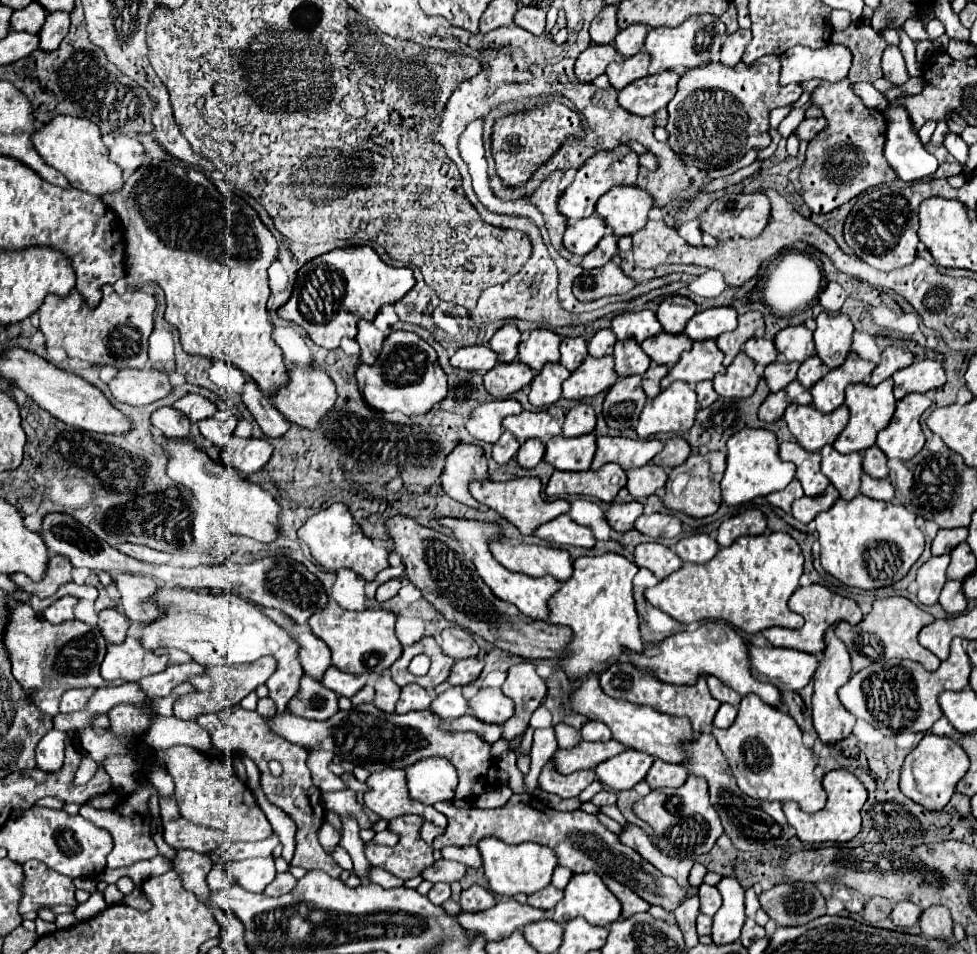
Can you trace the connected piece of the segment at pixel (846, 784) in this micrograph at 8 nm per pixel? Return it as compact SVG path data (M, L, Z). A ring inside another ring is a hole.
M832 770L824 776L822 786L828 794L826 806L816 814L804 814L794 802L784 802L784 814L788 824L796 830L796 836L802 842L848 842L860 832L860 810L866 802L866 788L862 782L848 770Z

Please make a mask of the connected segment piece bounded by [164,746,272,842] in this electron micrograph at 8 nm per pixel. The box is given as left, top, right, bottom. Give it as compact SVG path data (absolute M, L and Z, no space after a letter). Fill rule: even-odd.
M172 746L166 754L166 770L174 778L180 814L192 824L222 830L230 842L264 840L272 834L272 826L256 804L252 790L234 774L232 766L208 758L192 746Z

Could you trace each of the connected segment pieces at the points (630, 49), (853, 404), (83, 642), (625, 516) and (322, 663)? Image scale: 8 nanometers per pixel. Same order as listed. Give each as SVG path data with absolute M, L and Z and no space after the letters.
M634 24L630 28L620 30L616 40L614 40L616 50L620 54L624 54L626 58L638 54L640 50L644 50L644 40L646 40L648 30L650 30L650 26L646 26L646 24Z
M884 380L878 386L868 386L868 384L850 384L846 388L846 400L844 404L850 408L850 422L846 424L846 428L840 432L840 436L834 442L834 448L842 454L850 454L850 452L860 452L866 450L870 446L874 446L876 442L876 434L886 428L894 416L894 408L896 408L896 398L892 394L892 380Z
M14 600L10 604L12 604L12 612L10 612L10 624L8 624L8 630L6 630L6 648L8 648L10 660L12 660L12 674L20 682L24 692L30 696L30 700L42 712L46 712L50 716L56 716L58 714L58 702L68 688L110 686L110 682L106 682L100 676L100 662L104 660L104 654L106 654L106 642L104 642L104 638L102 638L102 634L96 626L84 624L80 620L70 620L70 622L62 622L62 624L54 626L48 620L44 620L42 616L34 614L34 610L28 604L18 602L14 606Z
M636 500L626 502L626 504L614 504L606 512L606 520L610 522L614 530L628 532L634 528L634 522L638 520L638 516L642 516L642 512L644 512L644 504Z
M284 616L284 620L288 622L288 626L282 626L282 628L288 632L288 636L292 640L298 640L298 646L300 646L300 656L298 658L300 658L300 664L302 664L304 672L310 674L312 678L320 680L324 670L330 666L330 650L310 630L300 632L298 624L294 624L288 616Z

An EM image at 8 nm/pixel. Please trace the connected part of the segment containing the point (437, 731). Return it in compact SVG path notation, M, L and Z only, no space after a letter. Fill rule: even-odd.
M360 704L348 712L340 710L326 722L306 720L286 712L266 718L268 728L292 744L298 744L306 750L330 750L340 760L352 762L354 766L366 768L368 772L380 772L384 768L406 768L426 756L446 756L458 770L454 800L474 800L480 792L486 792L492 786L498 788L500 768L496 758L490 754L492 744L486 744L486 740L474 736L474 732L444 732L444 728L440 728L444 722L448 720L438 720L438 716L434 716L430 710L408 712L400 716L386 714L374 704Z

